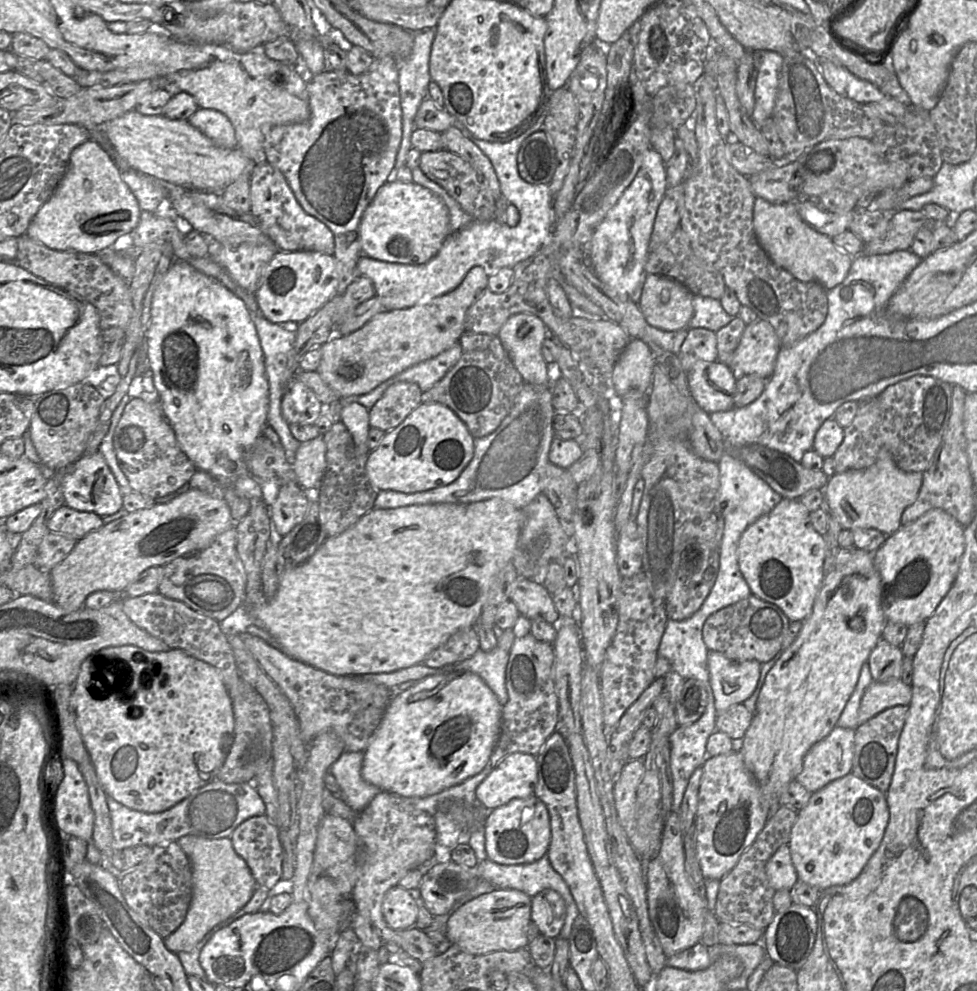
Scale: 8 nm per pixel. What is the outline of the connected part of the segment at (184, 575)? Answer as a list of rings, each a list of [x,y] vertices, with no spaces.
[[[234,525],[219,534],[204,550],[178,557],[164,565],[157,592],[222,622],[245,603],[246,574],[236,551],[236,543],[237,529]]]

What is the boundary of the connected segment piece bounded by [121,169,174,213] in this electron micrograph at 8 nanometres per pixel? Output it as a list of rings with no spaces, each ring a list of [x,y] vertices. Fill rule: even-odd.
[[[134,169],[122,170],[121,178],[136,197],[141,212],[155,213],[160,203],[168,199],[167,185],[174,185]]]

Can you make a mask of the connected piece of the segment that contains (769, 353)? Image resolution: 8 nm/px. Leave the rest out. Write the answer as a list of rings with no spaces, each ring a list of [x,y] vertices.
[[[764,320],[746,325],[730,368],[738,375],[756,375],[768,380],[773,374],[780,342],[774,328]]]

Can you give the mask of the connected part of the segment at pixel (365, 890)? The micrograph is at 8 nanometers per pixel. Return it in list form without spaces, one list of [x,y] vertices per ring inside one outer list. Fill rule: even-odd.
[[[381,791],[357,813],[352,827],[360,841],[362,859],[359,877],[352,890],[352,899],[355,912],[371,921],[383,943],[395,944],[400,950],[424,962],[439,954],[426,931],[415,927],[405,930],[392,929],[385,922],[381,909],[385,893],[396,886],[409,871],[436,862],[435,821],[431,815],[413,806],[413,801],[417,798]]]

